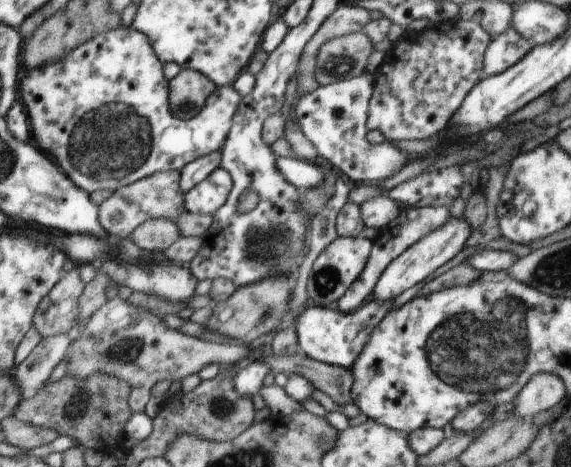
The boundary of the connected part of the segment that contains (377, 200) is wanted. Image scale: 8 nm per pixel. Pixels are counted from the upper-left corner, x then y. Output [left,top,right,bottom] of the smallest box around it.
[359,195,400,229]

